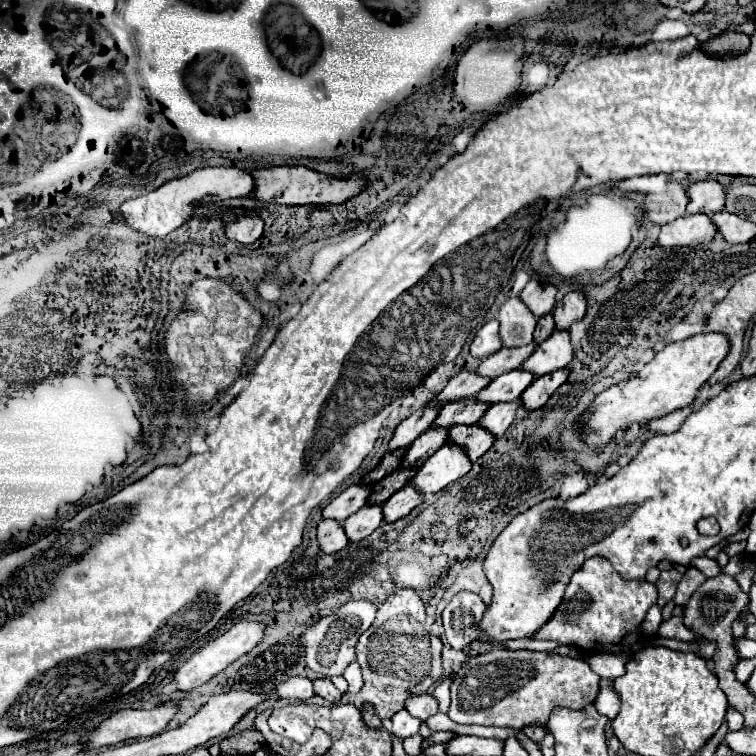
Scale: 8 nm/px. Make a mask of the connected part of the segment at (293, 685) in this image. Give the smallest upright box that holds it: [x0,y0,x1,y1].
[276,677,314,701]

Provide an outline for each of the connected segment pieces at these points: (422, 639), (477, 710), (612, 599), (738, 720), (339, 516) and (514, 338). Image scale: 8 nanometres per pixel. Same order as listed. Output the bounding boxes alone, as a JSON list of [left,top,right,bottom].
[[338,589,442,719],[448,649,600,729],[532,557,658,655],[726,707,744,731],[322,485,370,523],[500,297,536,347]]

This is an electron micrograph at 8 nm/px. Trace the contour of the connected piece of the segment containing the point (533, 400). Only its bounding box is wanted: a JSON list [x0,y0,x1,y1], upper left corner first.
[520,369,568,411]

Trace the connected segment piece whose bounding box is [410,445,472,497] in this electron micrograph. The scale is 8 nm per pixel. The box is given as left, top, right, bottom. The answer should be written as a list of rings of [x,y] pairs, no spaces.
[[[444,445],[414,473],[410,483],[420,495],[428,497],[442,491],[448,483],[456,481],[458,477],[466,475],[470,467],[472,465],[464,451],[460,451],[460,447]]]

